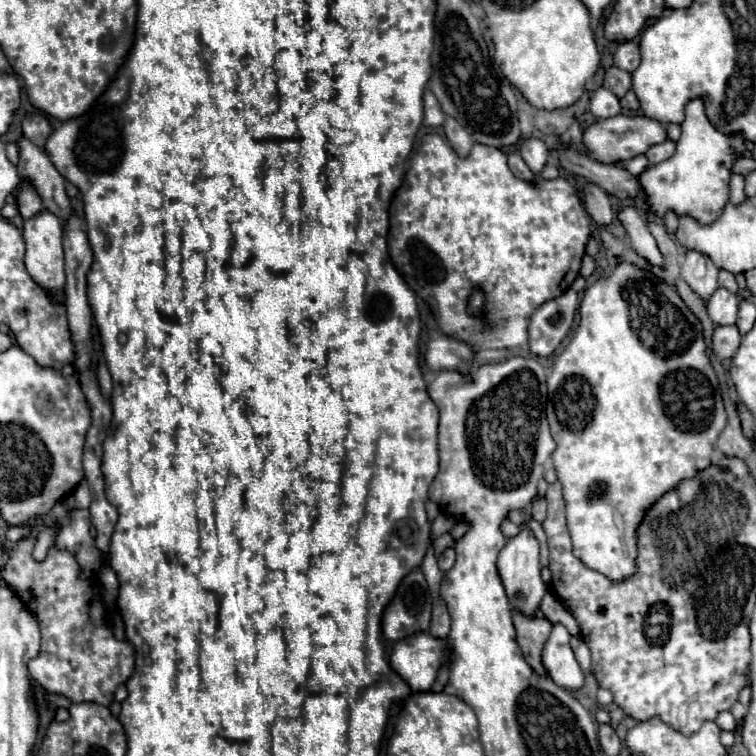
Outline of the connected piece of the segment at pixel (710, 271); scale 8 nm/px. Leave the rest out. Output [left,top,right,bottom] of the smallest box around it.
[681,250,719,300]

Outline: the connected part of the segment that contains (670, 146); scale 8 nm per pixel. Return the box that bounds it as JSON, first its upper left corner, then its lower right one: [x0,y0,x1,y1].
[645,140,675,164]

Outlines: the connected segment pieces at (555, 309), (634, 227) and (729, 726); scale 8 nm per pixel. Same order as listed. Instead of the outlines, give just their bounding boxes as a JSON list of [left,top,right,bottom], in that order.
[[529,288,577,356],[617,206,663,266],[715,712,737,730]]

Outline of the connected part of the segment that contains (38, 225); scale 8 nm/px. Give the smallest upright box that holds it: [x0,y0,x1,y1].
[23,210,65,300]

